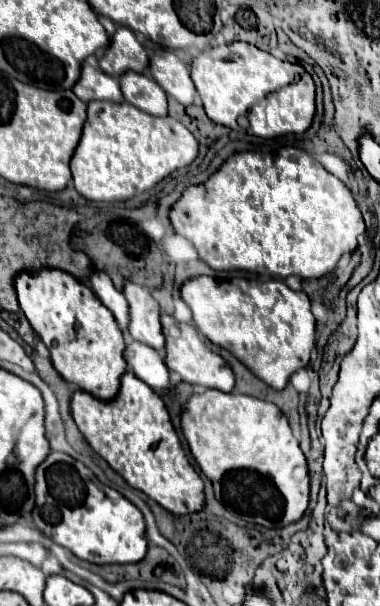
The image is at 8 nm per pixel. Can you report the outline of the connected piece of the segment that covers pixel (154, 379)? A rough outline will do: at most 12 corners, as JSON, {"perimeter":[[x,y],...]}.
{"perimeter":[[131,341],[123,357],[151,389],[171,385],[169,369],[149,345]]}

